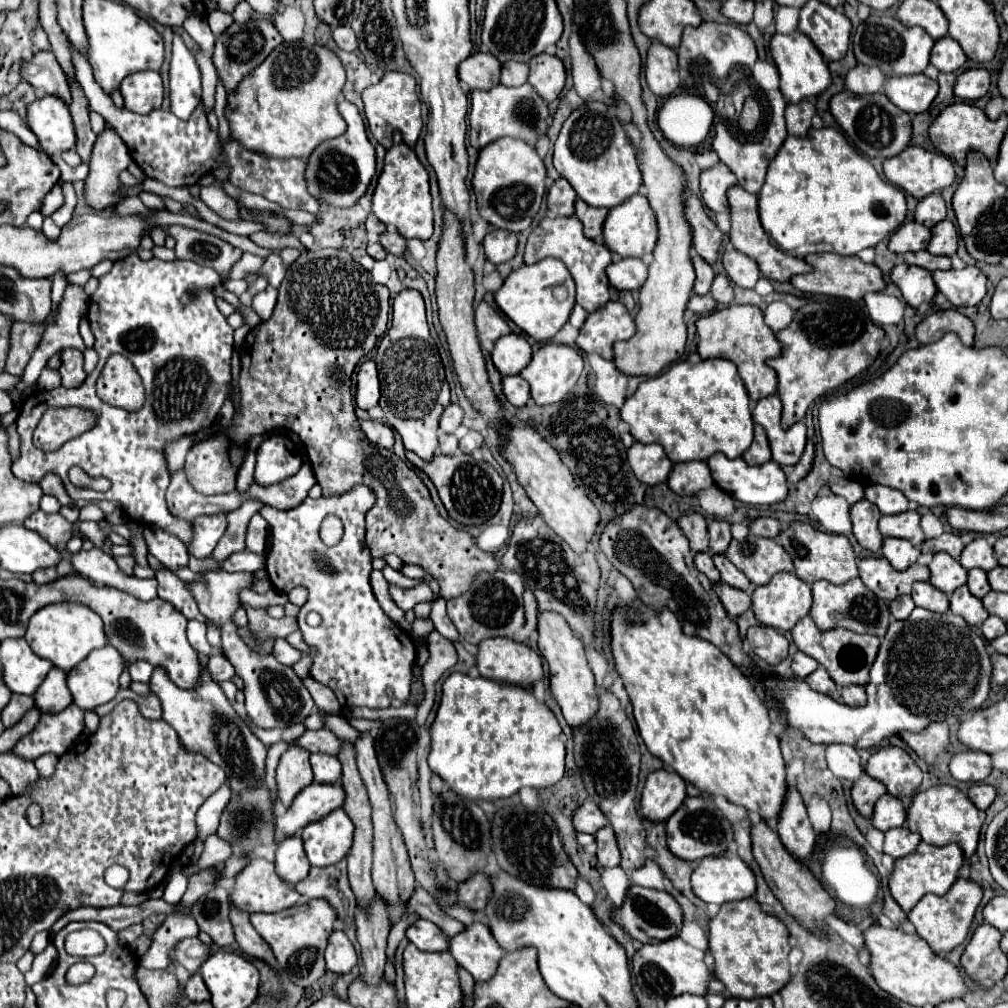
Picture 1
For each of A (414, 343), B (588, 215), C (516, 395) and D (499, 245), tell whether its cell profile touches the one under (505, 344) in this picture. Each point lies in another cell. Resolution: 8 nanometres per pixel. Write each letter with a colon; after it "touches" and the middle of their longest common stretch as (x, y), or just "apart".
A: apart
B: apart
C: touches (511, 374)
D: apart

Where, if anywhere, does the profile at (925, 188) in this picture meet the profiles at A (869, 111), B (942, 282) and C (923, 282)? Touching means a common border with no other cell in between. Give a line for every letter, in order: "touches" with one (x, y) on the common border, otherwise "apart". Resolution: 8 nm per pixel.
A: touches (895, 154)
B: apart
C: apart

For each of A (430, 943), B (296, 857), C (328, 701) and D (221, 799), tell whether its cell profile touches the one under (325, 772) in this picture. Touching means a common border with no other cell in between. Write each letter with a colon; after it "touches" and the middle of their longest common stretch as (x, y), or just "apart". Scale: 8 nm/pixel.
A: apart
B: apart
C: apart
D: apart

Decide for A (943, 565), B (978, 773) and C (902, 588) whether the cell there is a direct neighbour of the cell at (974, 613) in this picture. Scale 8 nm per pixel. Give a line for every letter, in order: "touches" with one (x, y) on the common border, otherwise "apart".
A: touches (957, 588)
B: apart
C: apart

